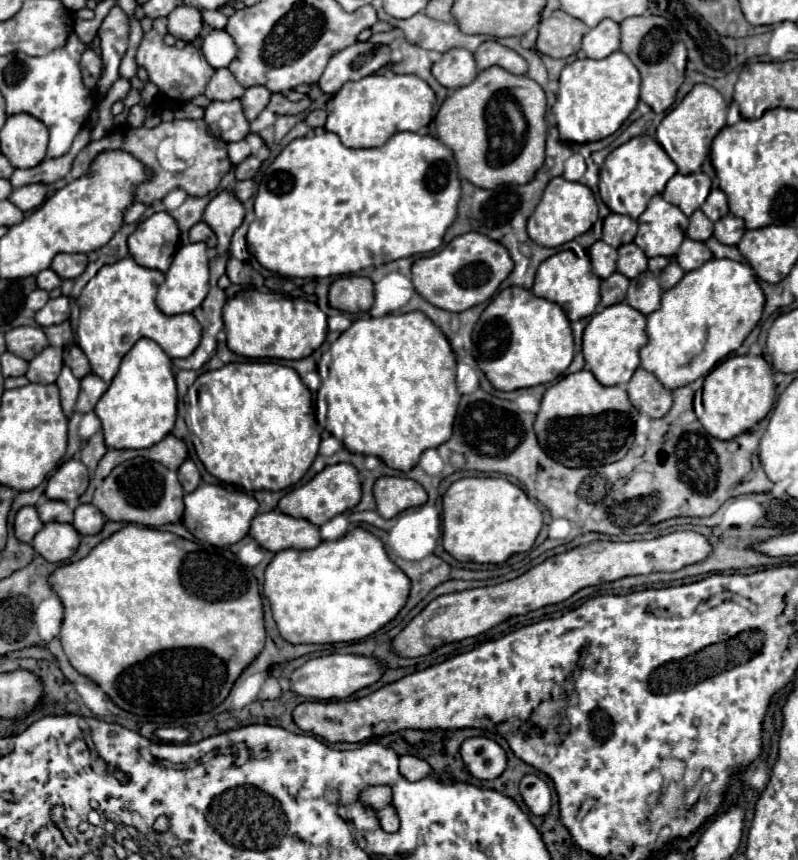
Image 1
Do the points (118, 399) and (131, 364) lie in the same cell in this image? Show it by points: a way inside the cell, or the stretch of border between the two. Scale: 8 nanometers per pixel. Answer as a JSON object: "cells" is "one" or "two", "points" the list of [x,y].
{"cells":"one","points":[[125,394]]}

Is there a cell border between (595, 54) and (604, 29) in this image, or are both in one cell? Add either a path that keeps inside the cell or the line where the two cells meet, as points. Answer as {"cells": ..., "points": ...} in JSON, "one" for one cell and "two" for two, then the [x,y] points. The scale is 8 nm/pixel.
{"cells":"one","points":[[599,41]]}

